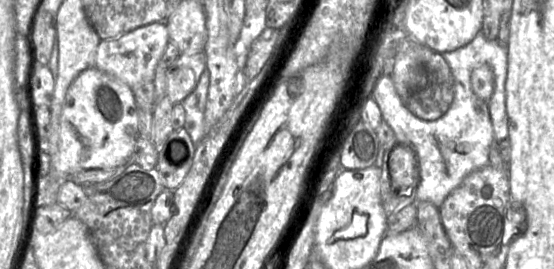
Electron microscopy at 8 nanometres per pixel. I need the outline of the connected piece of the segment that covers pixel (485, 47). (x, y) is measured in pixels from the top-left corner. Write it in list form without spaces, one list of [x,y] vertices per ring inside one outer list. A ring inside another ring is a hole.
[[[479,32],[465,46],[441,55],[453,77],[454,97],[448,110],[439,119],[426,121],[413,115],[396,92],[389,75],[382,75],[376,81],[371,94],[381,111],[382,120],[393,130],[397,143],[410,147],[416,156],[419,177],[417,200],[431,202],[438,208],[467,175],[489,164],[489,149],[493,140],[508,138],[506,47],[497,40],[487,40]],[[482,64],[489,65],[494,75],[494,90],[488,104],[474,94],[470,83],[472,70]]]

